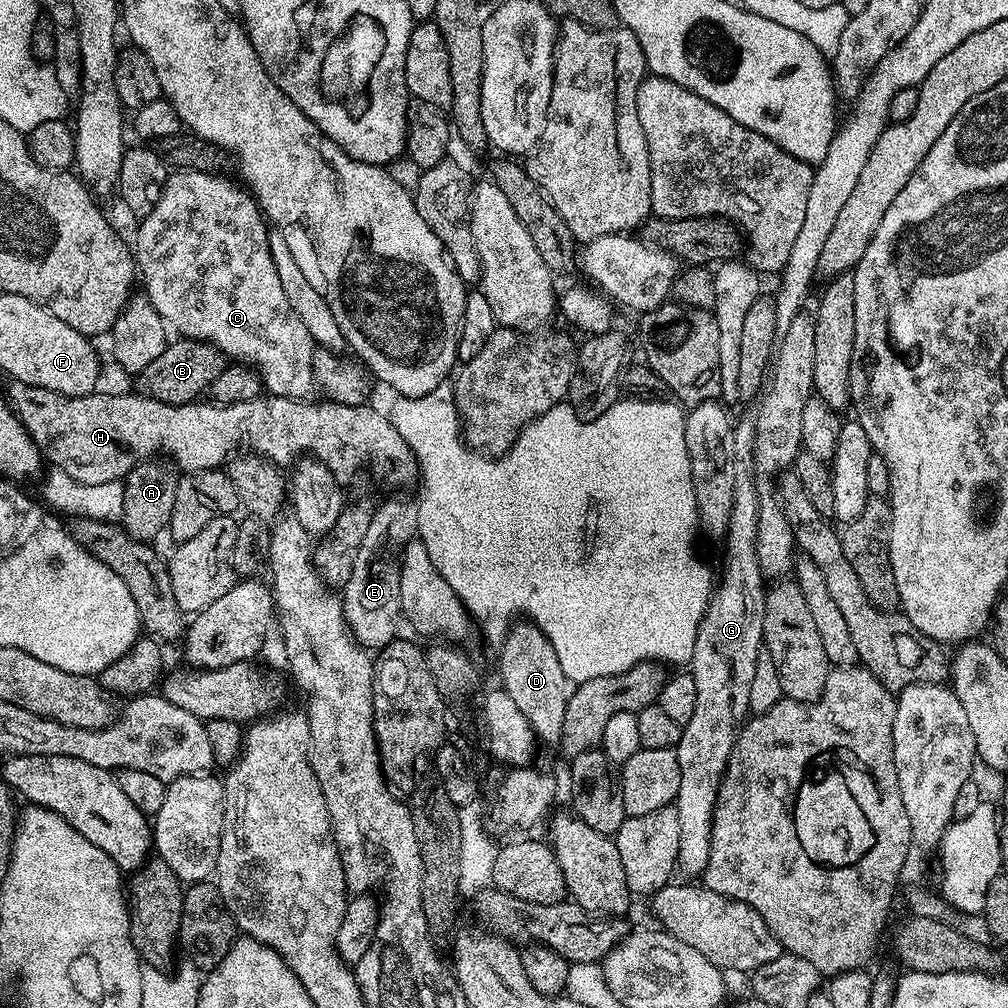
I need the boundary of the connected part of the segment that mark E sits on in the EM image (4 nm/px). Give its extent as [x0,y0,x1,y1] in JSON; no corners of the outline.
[342,494,418,650]

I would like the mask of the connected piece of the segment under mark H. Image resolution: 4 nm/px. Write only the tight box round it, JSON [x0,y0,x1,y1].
[6,383,418,490]

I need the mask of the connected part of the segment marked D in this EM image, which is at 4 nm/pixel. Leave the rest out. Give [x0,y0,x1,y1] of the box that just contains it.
[499,622,570,742]

